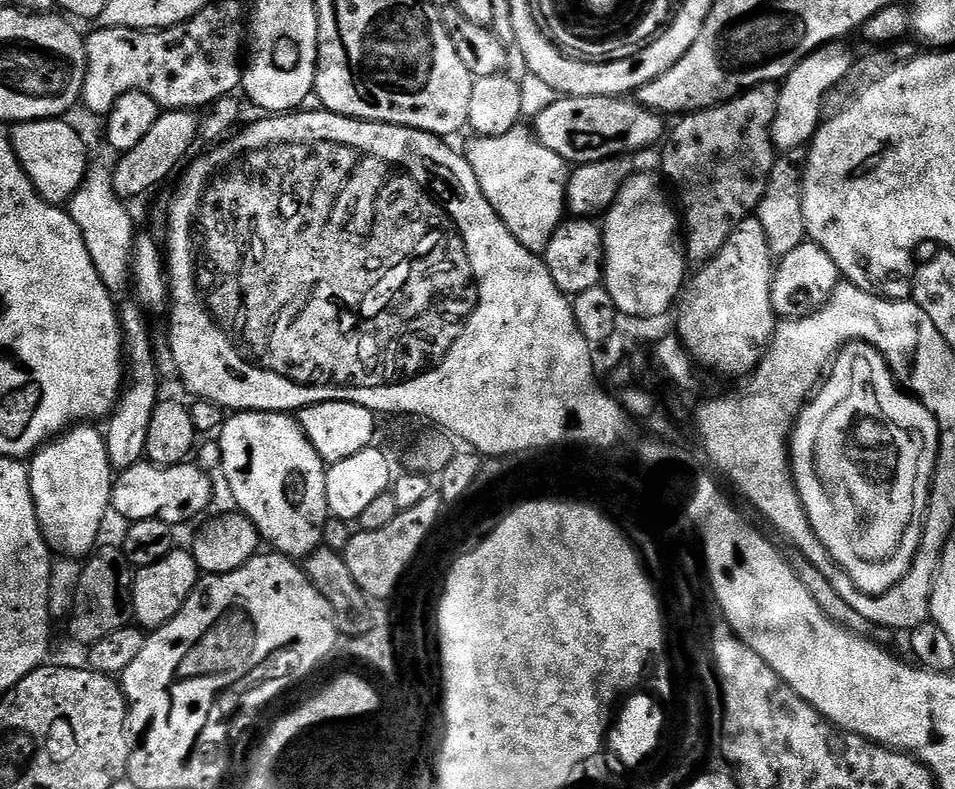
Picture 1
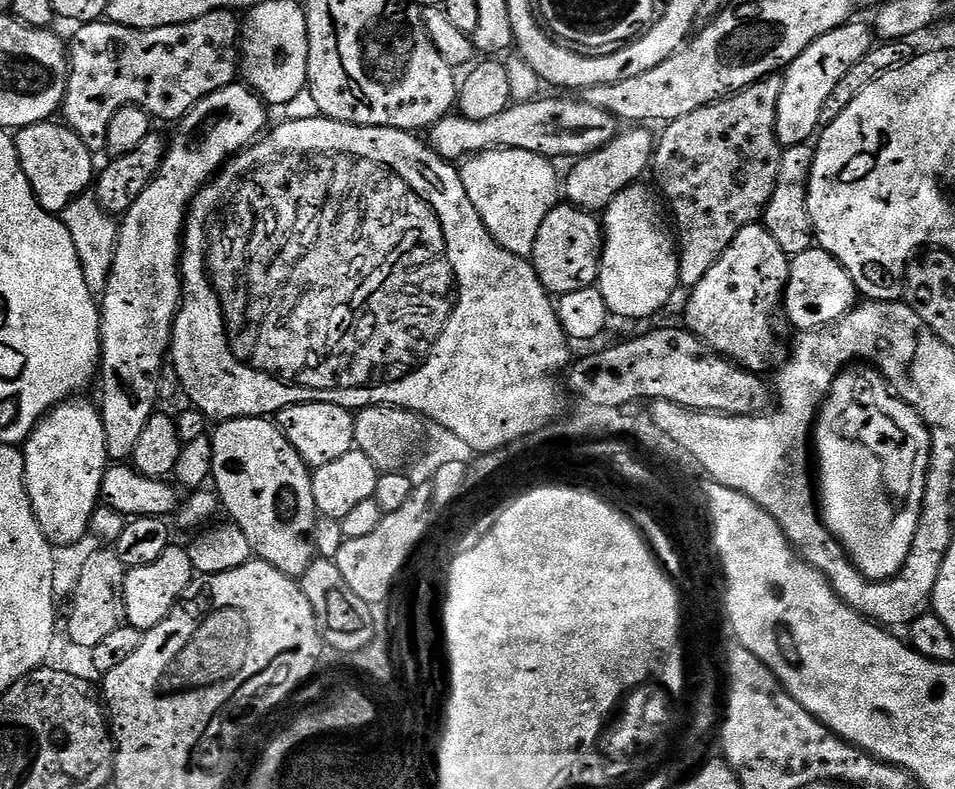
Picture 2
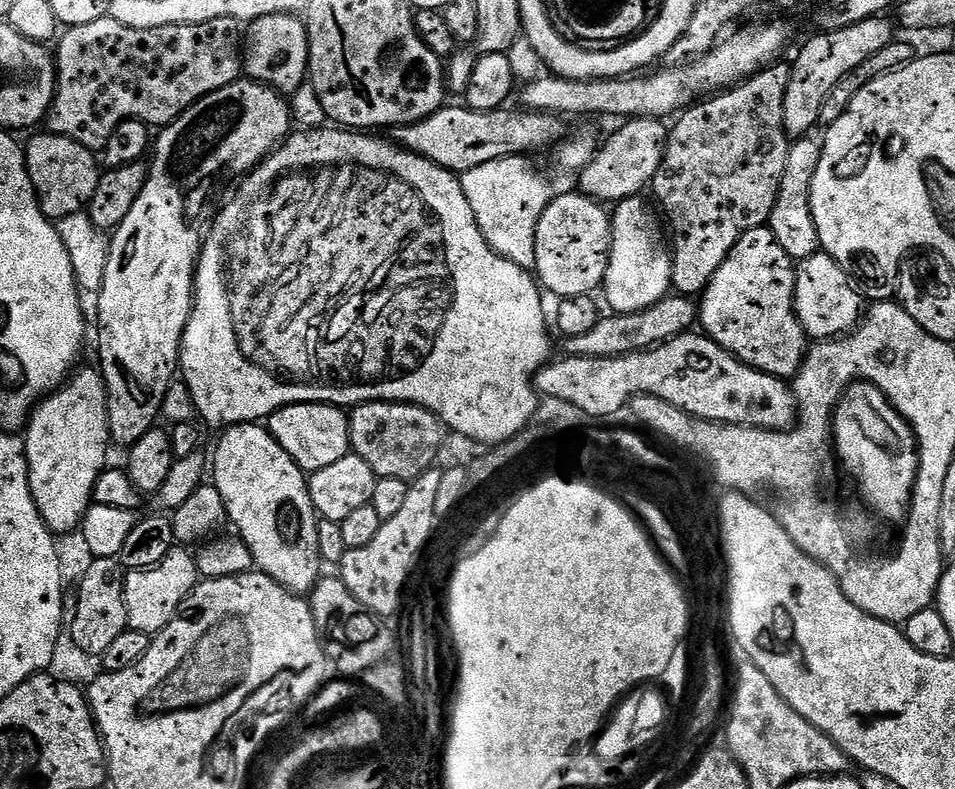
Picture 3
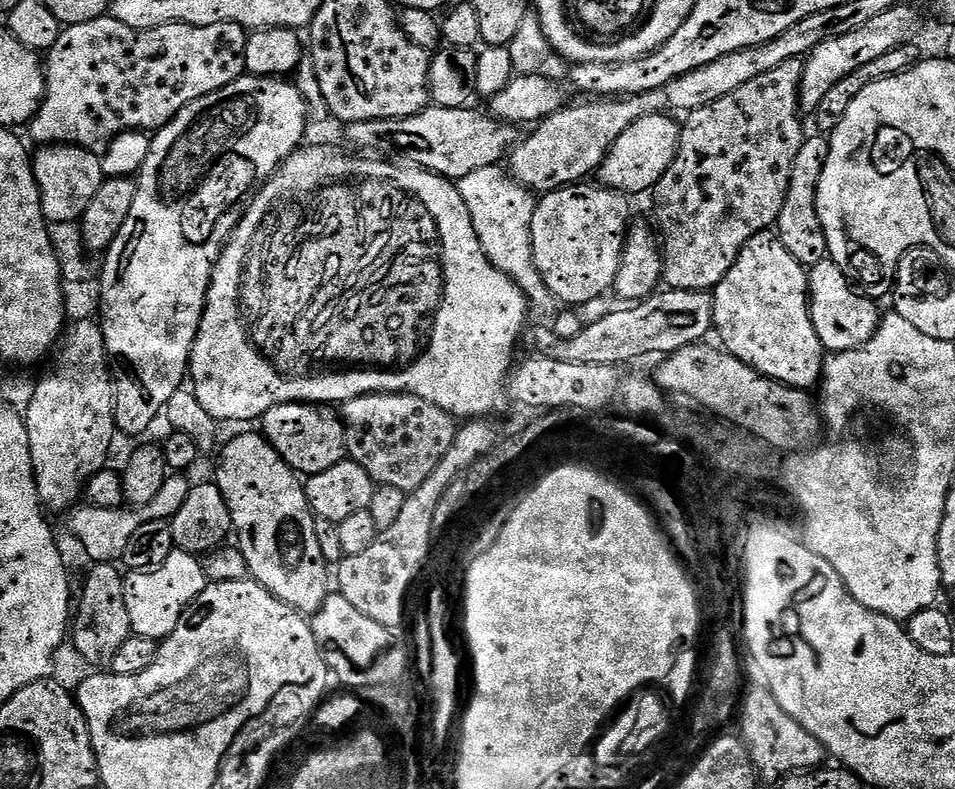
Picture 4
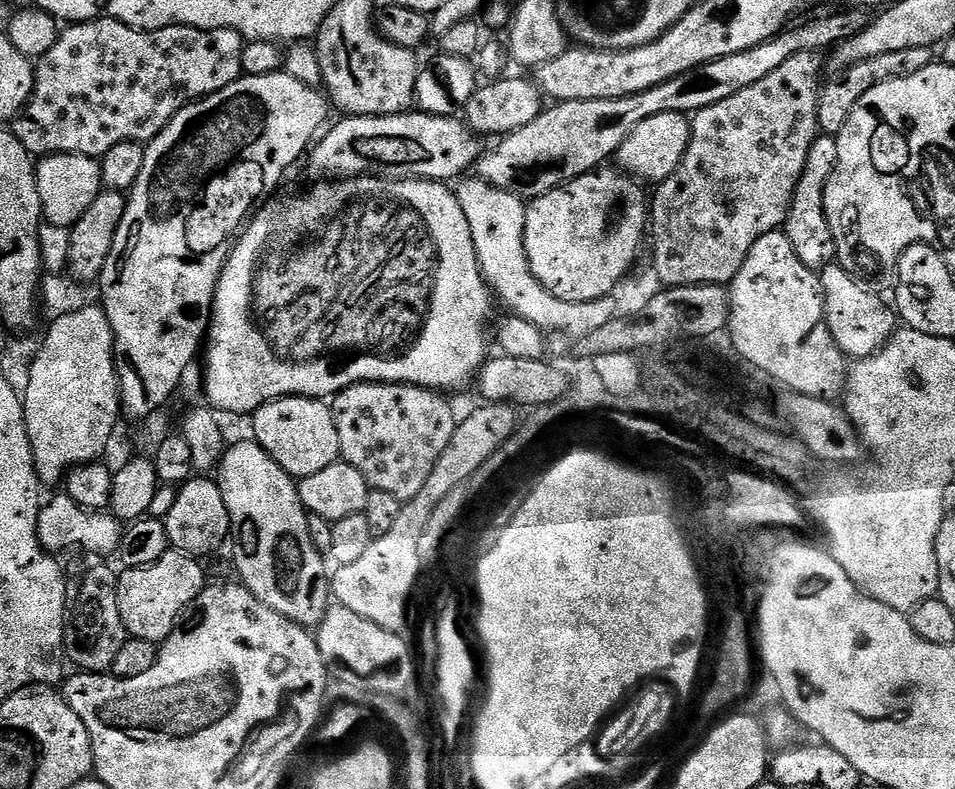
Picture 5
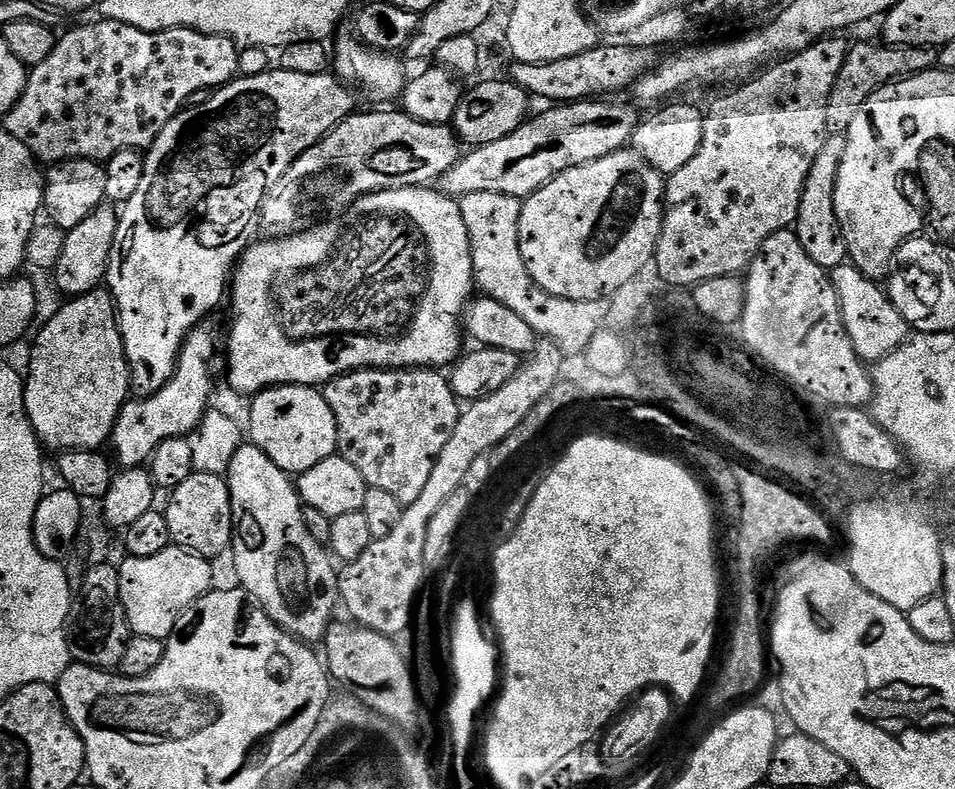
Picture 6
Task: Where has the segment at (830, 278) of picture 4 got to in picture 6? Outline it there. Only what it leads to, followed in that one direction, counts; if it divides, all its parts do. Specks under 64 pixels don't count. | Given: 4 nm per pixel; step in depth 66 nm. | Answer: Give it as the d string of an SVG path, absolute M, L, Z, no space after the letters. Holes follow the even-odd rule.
M850 262L831 269L830 275L838 294L846 334L861 360L879 362L894 350L898 350L898 346L902 346L908 339L910 329L902 314L898 314L898 310L889 300L887 291L877 281L866 278L866 274L862 274L862 270L858 270Z

